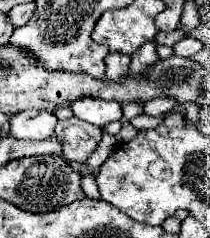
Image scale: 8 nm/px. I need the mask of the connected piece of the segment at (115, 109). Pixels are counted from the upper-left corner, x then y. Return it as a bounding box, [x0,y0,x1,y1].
[72,99,122,127]

